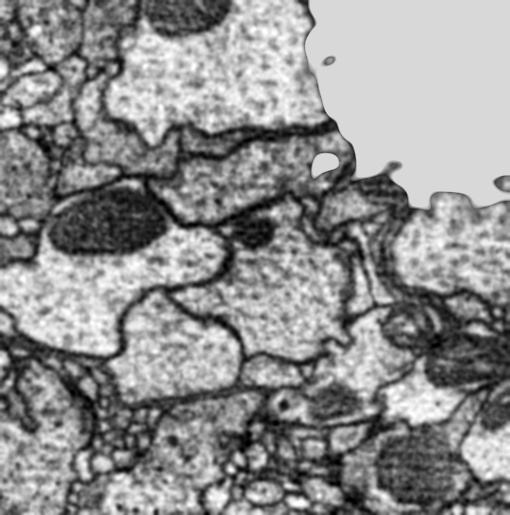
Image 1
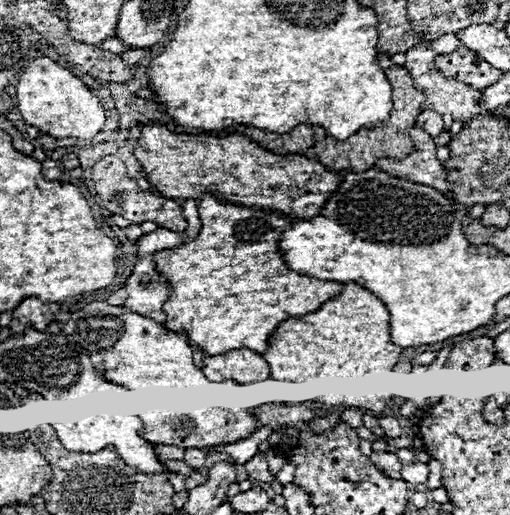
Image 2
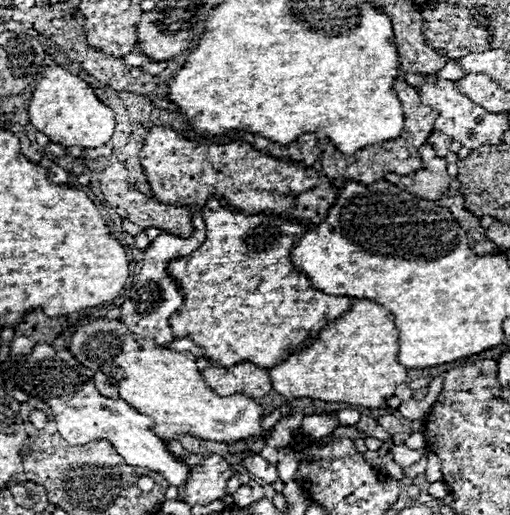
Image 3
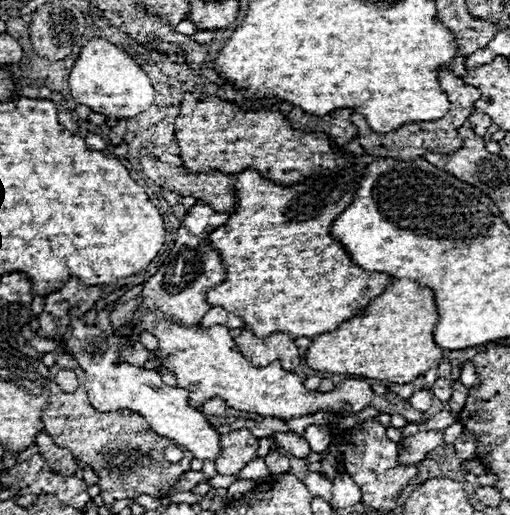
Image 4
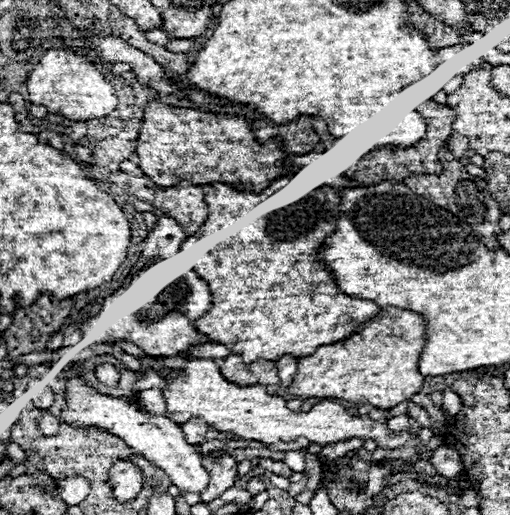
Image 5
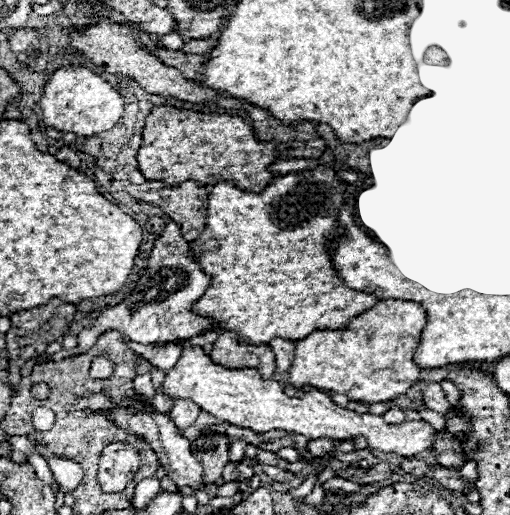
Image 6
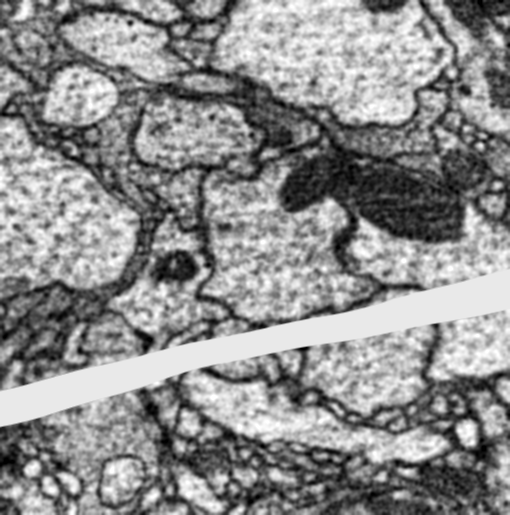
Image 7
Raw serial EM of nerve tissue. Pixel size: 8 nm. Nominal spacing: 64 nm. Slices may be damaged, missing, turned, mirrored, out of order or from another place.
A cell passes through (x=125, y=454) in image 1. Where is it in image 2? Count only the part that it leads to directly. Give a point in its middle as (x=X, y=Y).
(x=388, y=463)

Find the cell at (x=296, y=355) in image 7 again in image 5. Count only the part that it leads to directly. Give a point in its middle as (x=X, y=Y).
(x=287, y=366)

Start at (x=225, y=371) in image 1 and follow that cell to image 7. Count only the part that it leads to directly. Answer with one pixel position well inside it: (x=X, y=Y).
(x=380, y=369)

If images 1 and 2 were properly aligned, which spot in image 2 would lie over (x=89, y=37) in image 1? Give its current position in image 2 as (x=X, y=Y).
(x=399, y=24)

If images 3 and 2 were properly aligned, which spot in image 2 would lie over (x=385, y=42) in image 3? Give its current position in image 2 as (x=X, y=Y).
(x=373, y=26)

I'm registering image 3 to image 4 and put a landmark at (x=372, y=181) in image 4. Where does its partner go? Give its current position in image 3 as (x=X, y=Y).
(x=337, y=204)

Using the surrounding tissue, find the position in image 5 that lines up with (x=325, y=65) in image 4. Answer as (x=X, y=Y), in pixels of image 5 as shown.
(x=288, y=73)

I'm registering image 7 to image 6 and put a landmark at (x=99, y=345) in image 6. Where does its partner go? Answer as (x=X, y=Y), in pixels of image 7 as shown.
(x=96, y=331)

